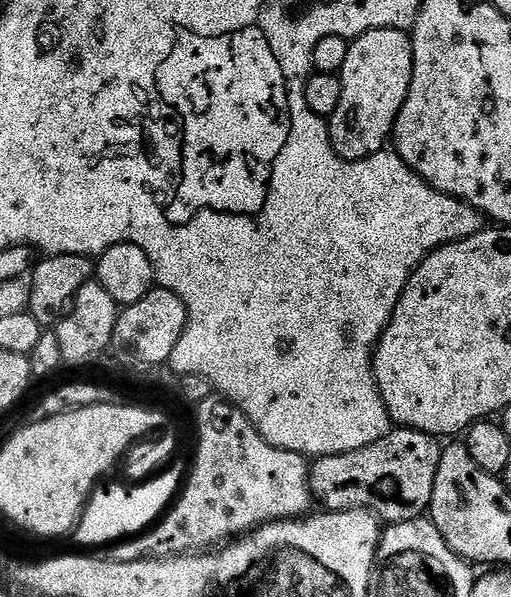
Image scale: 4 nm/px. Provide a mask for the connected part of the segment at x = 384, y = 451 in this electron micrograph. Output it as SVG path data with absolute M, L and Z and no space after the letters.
M398 427L380 437L380 441L364 445L364 449L356 449L352 453L319 455L310 463L310 493L313 502L323 503L327 512L367 510L386 525L421 519L430 510L442 449L443 444L435 436L413 431L410 427Z

